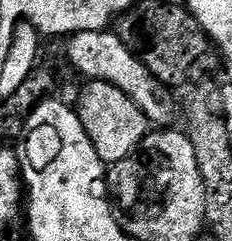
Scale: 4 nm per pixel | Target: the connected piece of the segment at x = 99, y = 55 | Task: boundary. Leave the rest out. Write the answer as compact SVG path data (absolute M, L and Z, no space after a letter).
M115 30L83 31L71 36L67 43L68 59L72 62L73 69L78 74L84 75L85 80L106 81L110 85L122 89L122 93L130 96L134 105L138 105L138 109L142 109L149 124L171 124L168 123L172 119L172 99L168 96L171 95L169 88L165 87L163 83L159 83L150 73L150 69L146 69L146 65L142 65L140 58L120 40L120 36L116 34Z

